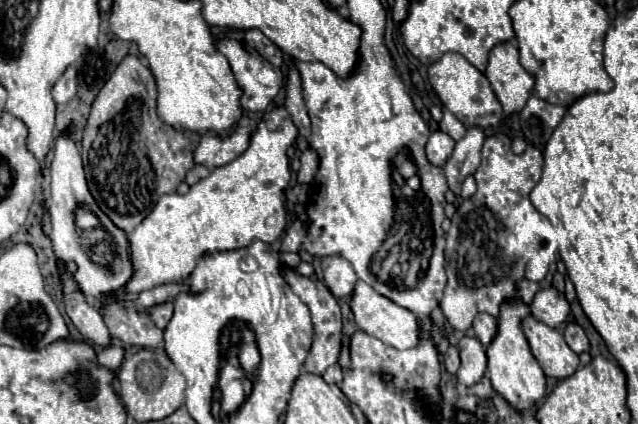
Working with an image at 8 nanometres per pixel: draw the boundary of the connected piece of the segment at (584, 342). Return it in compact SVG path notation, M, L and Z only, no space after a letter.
M575 322L573 324L567 324L567 328L565 328L565 342L577 354L589 350L589 340L587 340L583 328L579 324L575 324Z

